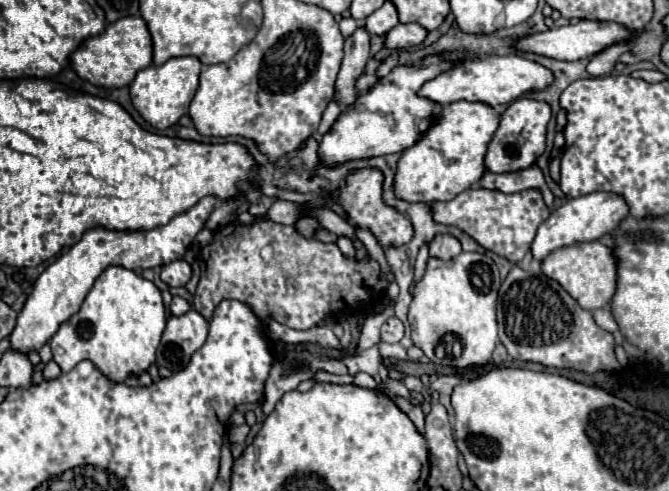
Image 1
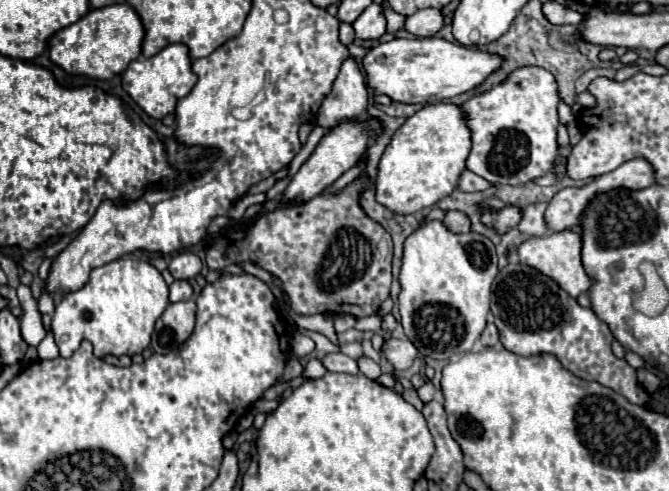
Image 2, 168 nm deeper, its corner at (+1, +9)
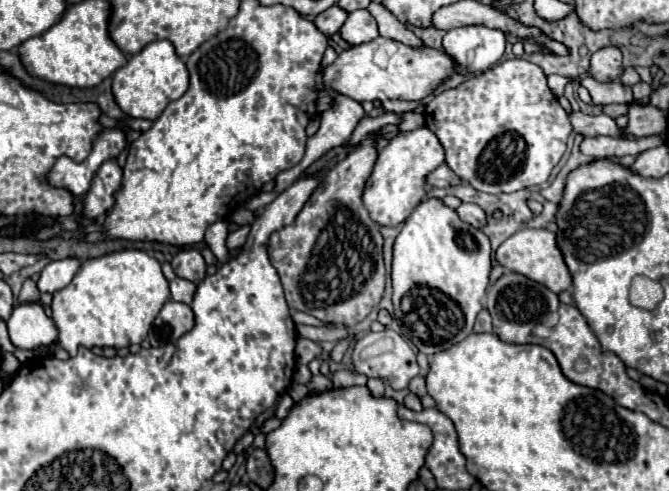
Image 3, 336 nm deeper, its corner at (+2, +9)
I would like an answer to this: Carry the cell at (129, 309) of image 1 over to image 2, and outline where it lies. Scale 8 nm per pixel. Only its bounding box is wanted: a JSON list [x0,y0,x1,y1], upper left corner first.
[52,258,168,358]

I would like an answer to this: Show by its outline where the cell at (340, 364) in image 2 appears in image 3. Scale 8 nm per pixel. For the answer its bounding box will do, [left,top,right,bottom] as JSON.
[331,370,367,388]

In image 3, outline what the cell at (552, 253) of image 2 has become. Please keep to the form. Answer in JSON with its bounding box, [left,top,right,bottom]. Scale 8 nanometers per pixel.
[495,228,573,294]

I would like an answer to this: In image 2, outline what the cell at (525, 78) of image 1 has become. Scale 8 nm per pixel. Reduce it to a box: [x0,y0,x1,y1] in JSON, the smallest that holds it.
[362,38,502,104]

